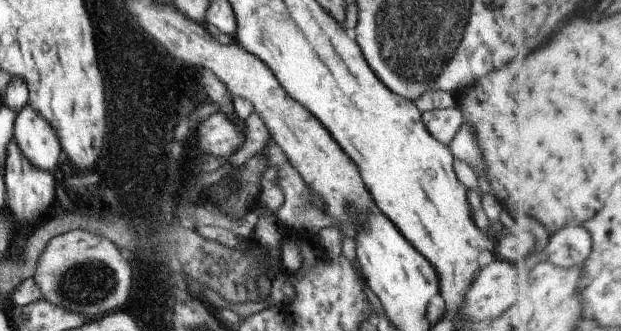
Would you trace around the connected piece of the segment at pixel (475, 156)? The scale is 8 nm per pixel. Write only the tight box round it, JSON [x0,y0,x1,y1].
[449,122,486,177]

